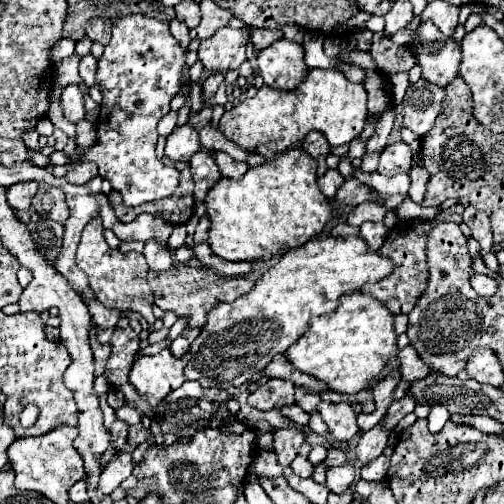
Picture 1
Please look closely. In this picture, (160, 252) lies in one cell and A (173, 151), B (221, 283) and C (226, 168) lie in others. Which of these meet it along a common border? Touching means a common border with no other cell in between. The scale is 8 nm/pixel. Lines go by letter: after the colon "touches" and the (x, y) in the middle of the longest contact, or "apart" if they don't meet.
A: apart
B: touches (163, 270)
C: apart

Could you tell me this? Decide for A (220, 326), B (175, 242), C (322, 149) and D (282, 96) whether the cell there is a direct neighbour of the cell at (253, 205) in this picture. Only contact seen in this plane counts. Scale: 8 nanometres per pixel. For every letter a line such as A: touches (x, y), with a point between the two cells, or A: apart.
A: touches (297, 247)
B: apart
C: touches (311, 157)
D: touches (282, 151)

